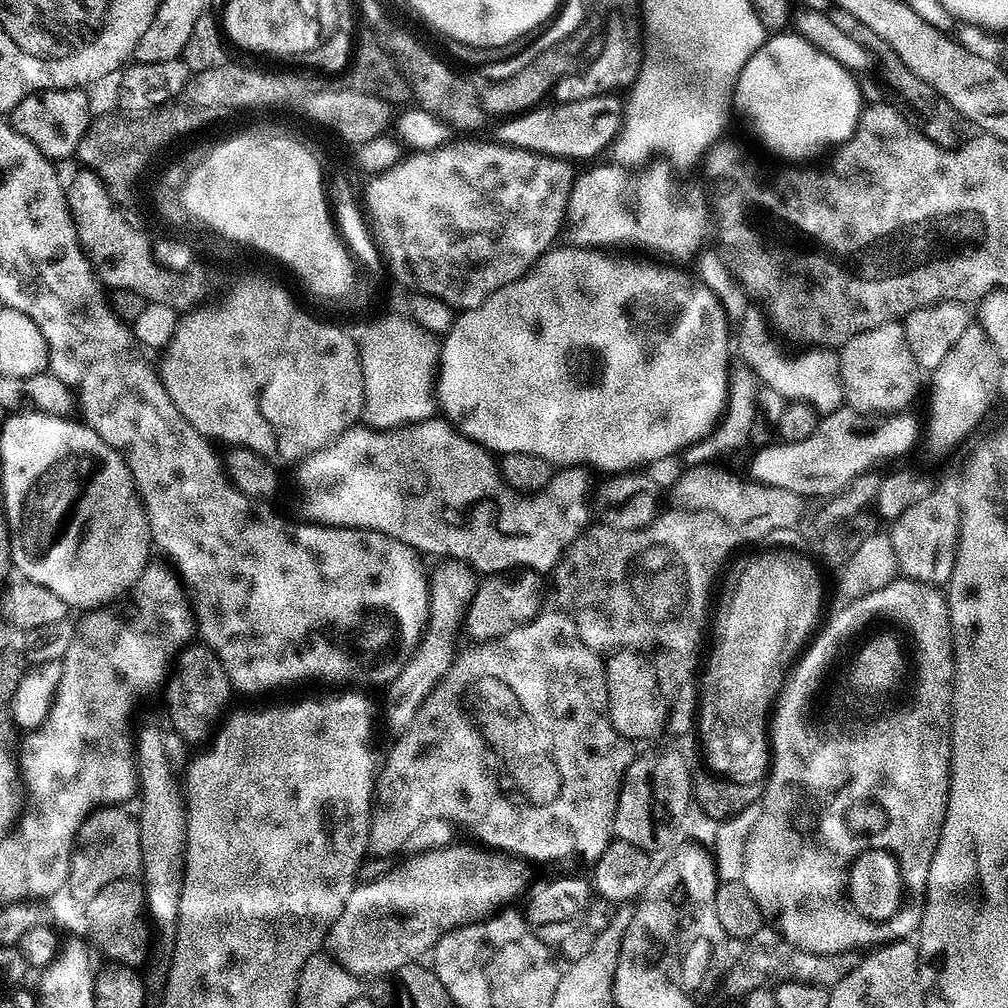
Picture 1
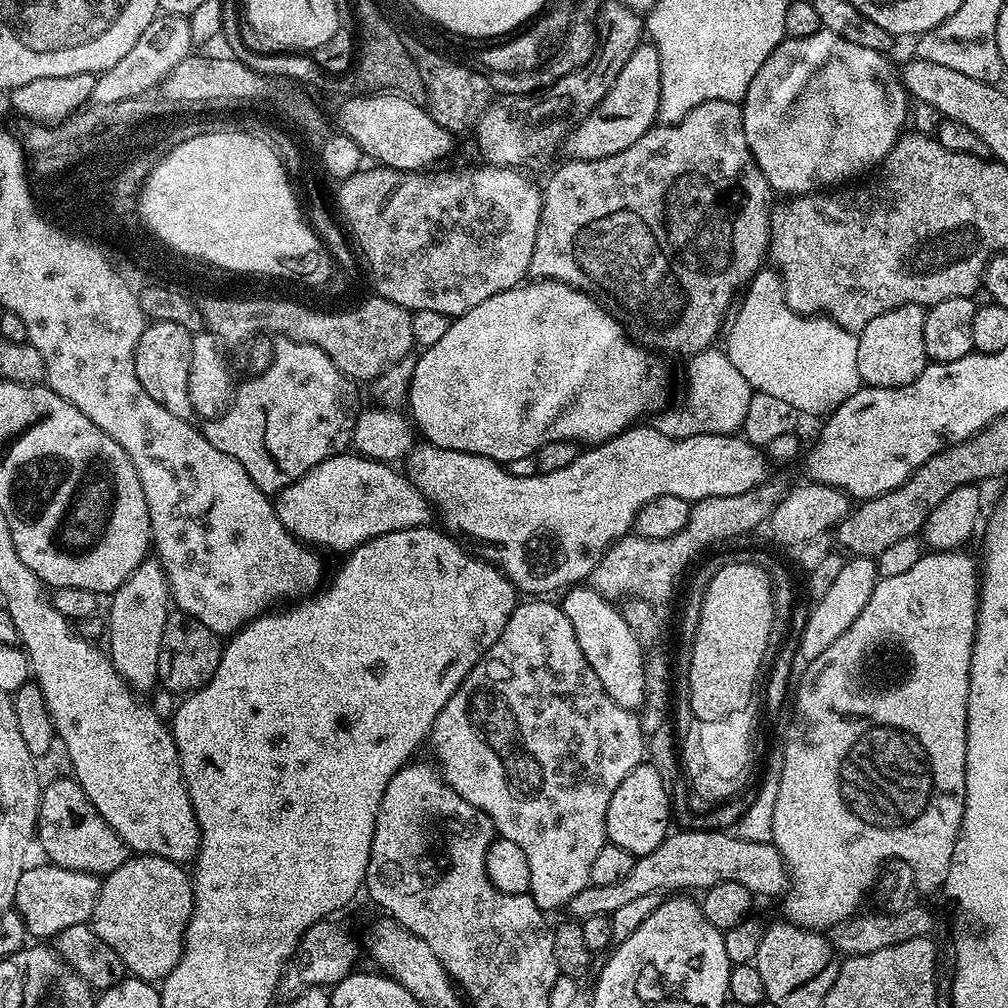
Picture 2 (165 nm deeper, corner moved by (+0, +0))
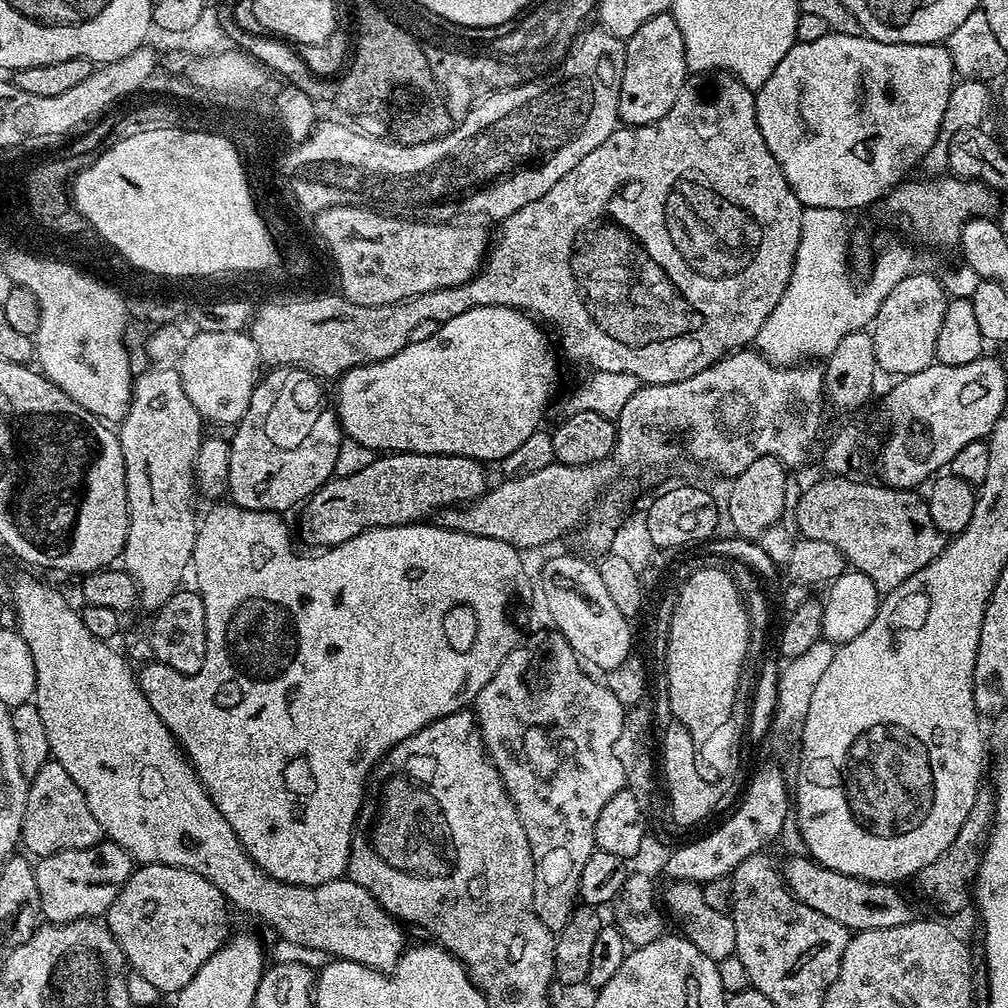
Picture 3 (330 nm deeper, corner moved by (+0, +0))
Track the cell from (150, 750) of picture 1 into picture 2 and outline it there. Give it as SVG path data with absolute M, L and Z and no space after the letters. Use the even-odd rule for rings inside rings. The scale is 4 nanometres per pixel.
M145 558L122 582L122 586L111 593L112 605L106 611L106 651L118 674L137 693L144 694L147 688L157 687L158 650L162 650L162 630L166 630L166 618L170 611L168 579L160 561Z

